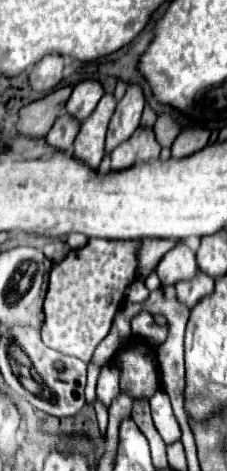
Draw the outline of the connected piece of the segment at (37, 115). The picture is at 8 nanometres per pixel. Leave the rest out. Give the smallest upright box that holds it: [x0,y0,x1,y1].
[16,87,72,141]

